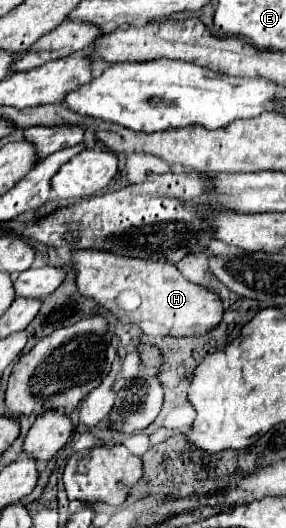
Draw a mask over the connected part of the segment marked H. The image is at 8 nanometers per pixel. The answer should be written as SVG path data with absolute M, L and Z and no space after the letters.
M94 249L74 253L76 285L84 297L96 299L118 319L130 317L132 323L152 321L166 325L174 337L204 335L220 325L224 307L220 297L206 287L190 283L172 263L158 263L152 259L116 257L116 253L96 253Z

